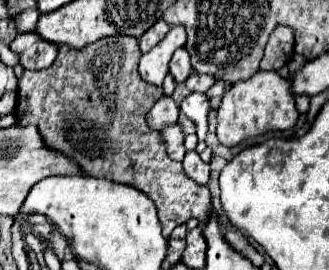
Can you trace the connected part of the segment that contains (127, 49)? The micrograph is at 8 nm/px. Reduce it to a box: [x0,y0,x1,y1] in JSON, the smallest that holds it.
[16,36,212,238]

